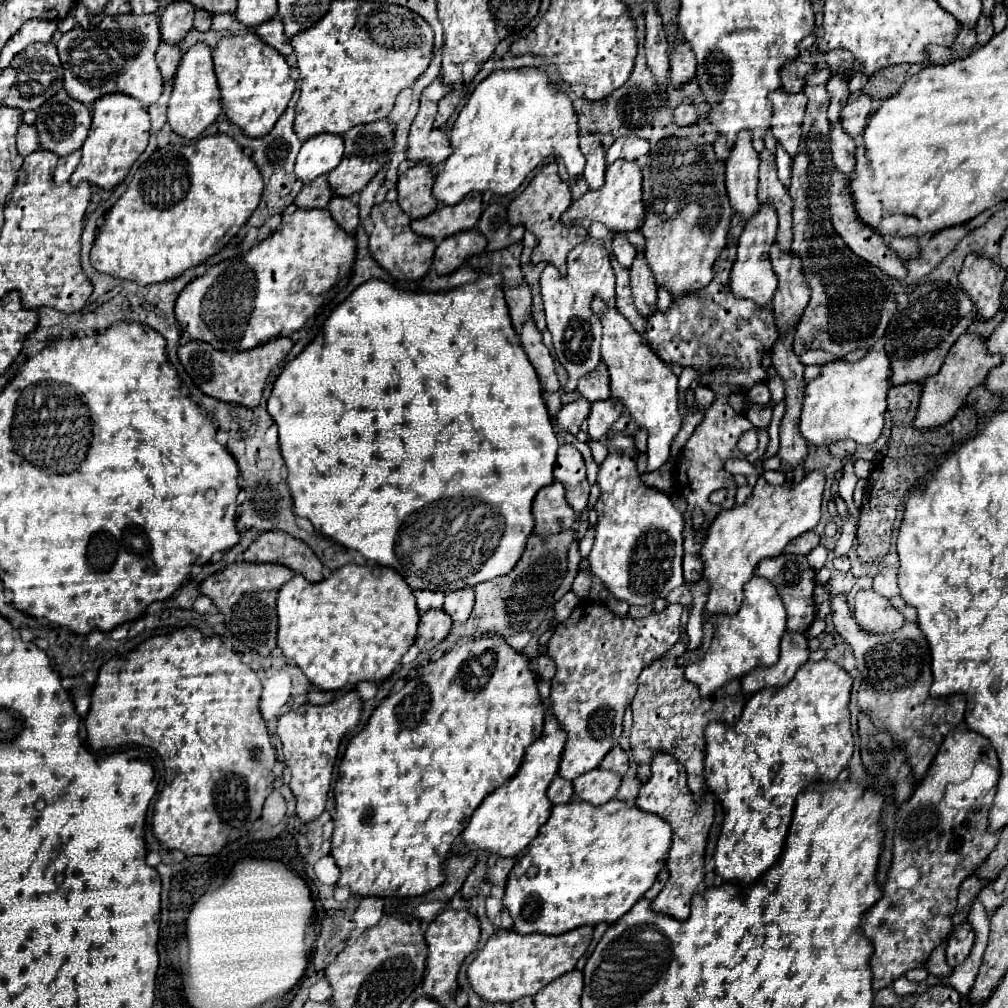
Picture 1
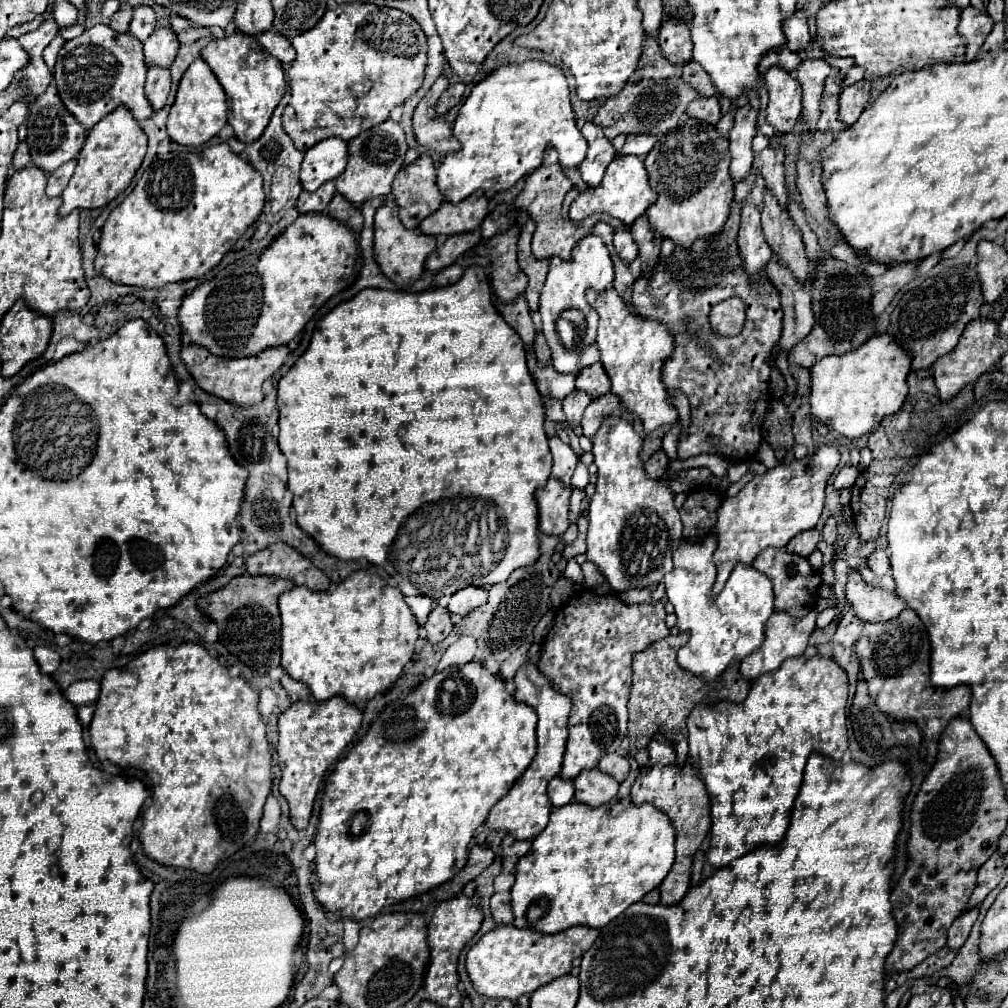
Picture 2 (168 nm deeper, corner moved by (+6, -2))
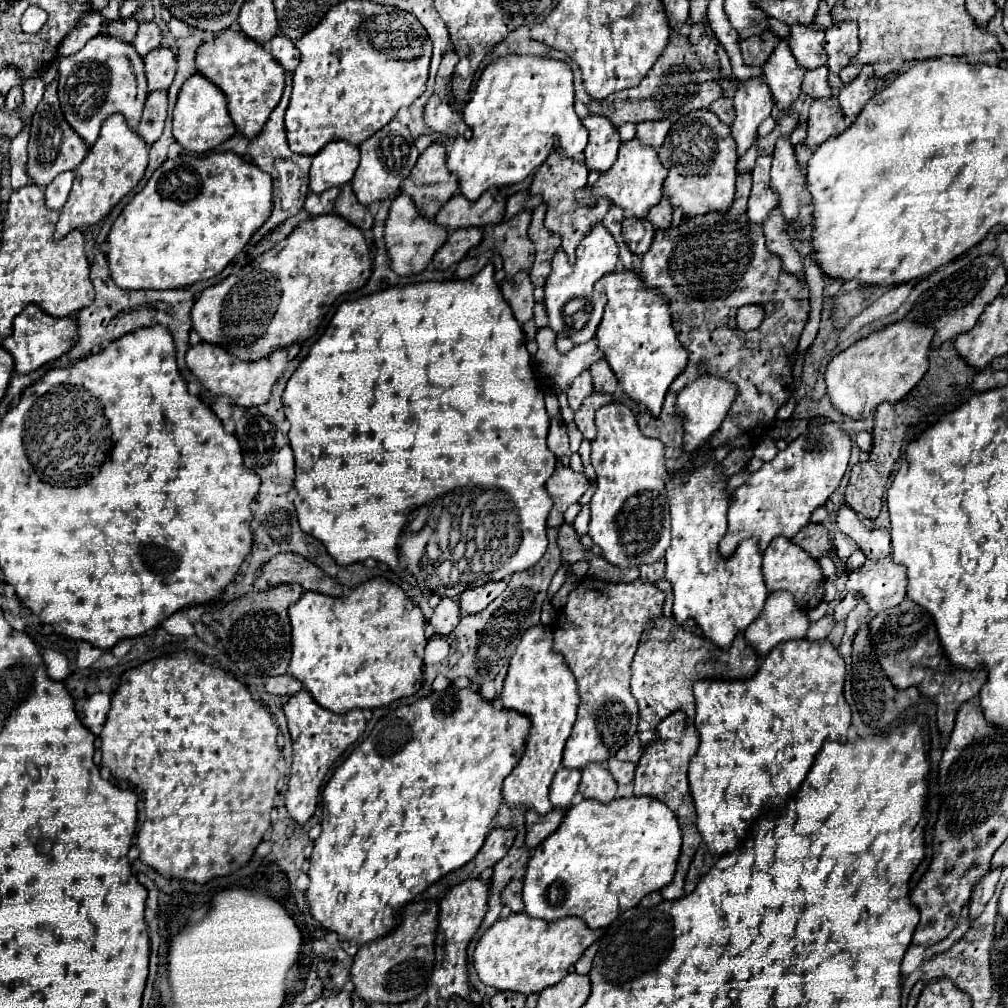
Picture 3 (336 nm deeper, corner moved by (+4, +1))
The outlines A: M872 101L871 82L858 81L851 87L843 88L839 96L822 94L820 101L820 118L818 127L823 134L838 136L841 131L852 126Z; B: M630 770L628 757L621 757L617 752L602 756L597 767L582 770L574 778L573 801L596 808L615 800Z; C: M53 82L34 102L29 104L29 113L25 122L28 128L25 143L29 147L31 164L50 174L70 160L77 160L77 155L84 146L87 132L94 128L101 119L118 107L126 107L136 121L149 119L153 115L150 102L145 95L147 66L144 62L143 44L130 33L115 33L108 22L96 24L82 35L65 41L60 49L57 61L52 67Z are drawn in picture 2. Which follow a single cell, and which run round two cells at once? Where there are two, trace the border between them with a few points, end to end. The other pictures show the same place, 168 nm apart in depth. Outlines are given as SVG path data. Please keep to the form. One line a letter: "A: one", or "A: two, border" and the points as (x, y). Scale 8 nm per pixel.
A: two, border (839, 96), (838, 117), (846, 126)
B: two, border (597, 767), (609, 774), (619, 784)
C: two, border (54, 81), (59, 99), (86, 132)

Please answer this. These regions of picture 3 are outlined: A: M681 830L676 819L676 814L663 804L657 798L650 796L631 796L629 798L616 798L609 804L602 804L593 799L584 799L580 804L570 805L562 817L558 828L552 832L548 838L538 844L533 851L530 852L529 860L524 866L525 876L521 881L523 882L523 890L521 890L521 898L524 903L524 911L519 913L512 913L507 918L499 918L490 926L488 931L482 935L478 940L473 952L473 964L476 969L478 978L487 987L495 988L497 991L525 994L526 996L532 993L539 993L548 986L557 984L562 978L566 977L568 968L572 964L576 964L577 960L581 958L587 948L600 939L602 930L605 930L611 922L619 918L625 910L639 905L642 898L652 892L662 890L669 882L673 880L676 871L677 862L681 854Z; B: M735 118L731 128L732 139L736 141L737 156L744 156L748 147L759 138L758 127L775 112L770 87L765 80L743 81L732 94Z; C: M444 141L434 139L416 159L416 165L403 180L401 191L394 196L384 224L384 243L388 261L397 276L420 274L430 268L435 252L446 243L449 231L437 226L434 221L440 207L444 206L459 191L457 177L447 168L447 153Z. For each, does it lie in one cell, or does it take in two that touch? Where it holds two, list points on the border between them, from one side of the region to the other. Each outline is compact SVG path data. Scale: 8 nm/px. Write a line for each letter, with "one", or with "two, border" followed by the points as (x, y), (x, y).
A: two, border (523, 911), (549, 923), (566, 916), (577, 916), (600, 931)
B: one
C: two, border (400, 192), (404, 192), (413, 201), (416, 212), (420, 216), (432, 221)

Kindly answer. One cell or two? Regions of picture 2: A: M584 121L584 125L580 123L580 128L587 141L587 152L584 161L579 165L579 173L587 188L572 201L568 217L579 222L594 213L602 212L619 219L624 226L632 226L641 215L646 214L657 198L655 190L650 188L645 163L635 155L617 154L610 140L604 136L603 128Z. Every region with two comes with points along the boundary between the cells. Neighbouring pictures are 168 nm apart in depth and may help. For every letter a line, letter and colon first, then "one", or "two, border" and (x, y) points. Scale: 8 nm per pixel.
A: two, border (616, 153), (607, 165), (600, 182), (596, 186), (587, 188)

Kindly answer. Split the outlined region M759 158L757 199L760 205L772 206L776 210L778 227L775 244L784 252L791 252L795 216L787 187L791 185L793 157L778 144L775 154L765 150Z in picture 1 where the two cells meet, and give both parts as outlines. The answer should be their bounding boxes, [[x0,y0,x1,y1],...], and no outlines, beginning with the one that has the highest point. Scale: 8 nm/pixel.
[[775,145,793,188],[757,150,794,252]]

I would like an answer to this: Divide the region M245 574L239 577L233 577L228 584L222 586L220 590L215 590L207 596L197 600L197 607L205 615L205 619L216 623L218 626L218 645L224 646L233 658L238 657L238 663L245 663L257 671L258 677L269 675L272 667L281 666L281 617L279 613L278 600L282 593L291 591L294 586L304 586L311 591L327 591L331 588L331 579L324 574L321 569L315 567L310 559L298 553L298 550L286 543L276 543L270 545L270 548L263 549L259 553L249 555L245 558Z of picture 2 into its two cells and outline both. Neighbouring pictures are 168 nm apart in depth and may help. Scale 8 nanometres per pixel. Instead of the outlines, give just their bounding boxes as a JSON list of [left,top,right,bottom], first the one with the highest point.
[[245,543,331,591],[197,574,294,677]]

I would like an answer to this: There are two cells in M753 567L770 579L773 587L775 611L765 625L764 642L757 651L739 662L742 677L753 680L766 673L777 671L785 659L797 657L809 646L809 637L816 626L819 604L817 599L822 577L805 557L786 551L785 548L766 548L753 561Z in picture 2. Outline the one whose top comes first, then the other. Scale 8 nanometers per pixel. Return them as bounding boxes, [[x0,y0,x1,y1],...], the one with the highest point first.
[[753,548,823,618],[739,609,818,680]]

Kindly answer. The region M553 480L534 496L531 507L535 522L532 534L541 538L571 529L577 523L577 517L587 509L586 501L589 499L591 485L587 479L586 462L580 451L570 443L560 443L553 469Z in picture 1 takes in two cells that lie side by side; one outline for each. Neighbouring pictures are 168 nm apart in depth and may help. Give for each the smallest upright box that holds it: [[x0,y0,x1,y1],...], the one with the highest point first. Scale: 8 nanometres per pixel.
[[553,443,591,516],[531,481,577,538]]

